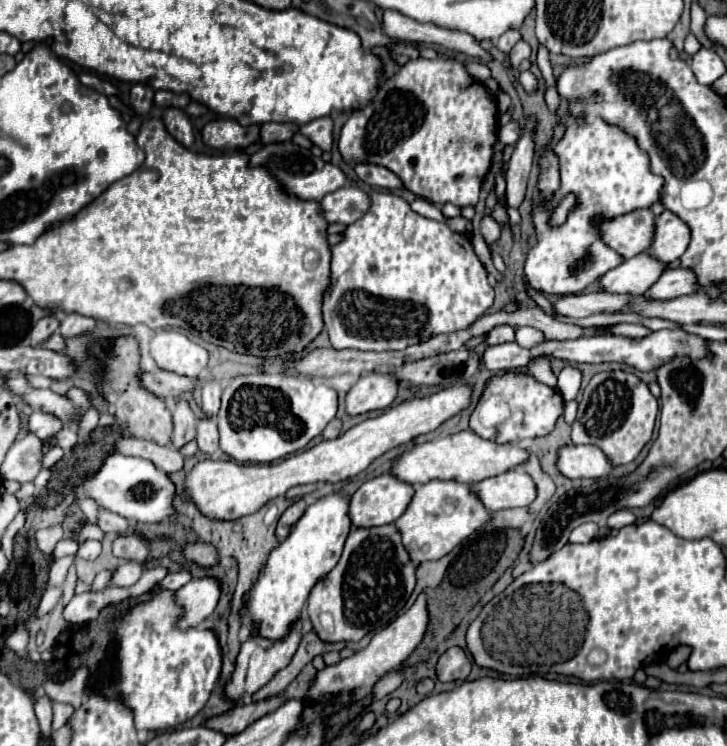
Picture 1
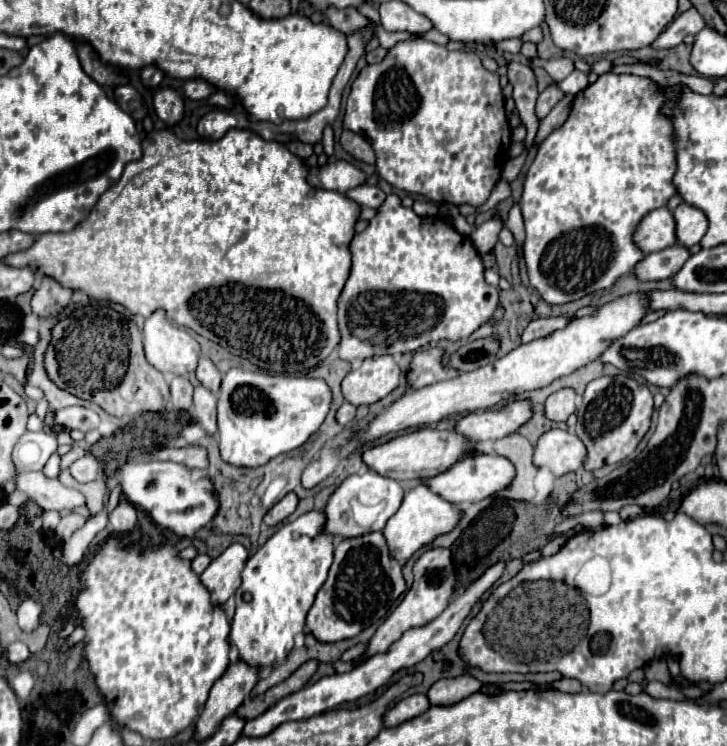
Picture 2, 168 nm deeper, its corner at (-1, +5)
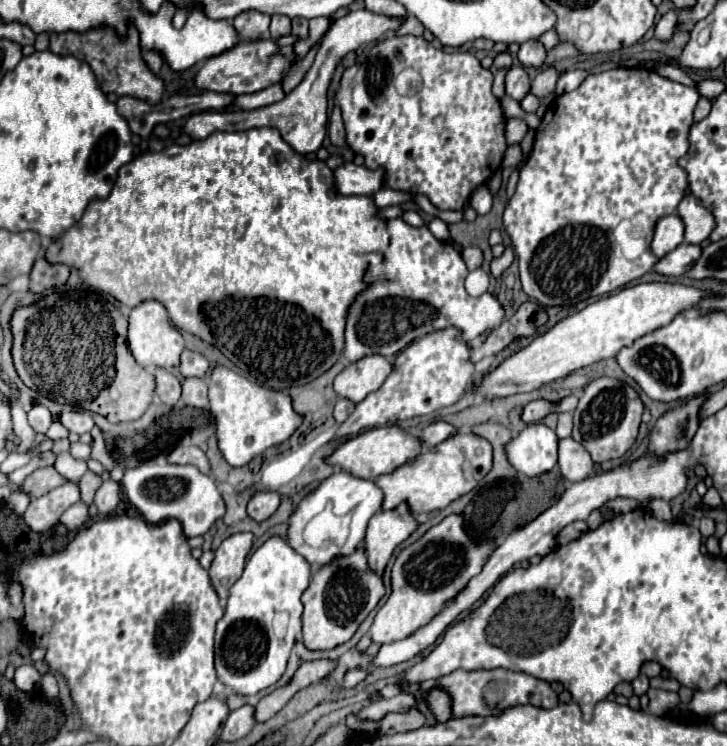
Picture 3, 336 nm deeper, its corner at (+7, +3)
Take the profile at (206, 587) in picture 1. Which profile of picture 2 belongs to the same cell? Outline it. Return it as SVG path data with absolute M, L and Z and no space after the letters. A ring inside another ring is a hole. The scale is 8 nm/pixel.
M234 543L200 575L202 585L210 591L212 605L224 605L236 593L246 559L248 551L240 543Z

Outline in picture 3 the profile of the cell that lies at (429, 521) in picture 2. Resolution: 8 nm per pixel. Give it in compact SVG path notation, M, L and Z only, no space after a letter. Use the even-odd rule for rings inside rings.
M400 505L394 511L378 511L366 529L364 551L368 555L368 569L382 575L388 559L410 533L418 527L416 517L410 513L408 505Z

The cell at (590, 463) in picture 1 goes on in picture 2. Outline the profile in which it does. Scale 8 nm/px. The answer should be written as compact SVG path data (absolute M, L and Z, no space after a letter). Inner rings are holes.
M550 429L534 447L534 465L550 469L556 477L578 471L588 459L586 445L568 431Z

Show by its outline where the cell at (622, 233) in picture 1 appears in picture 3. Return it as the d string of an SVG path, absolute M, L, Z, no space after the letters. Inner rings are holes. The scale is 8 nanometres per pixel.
M666 215L656 225L652 253L656 257L664 257L678 245L682 245L682 241L684 241L684 223L680 223L678 215Z

